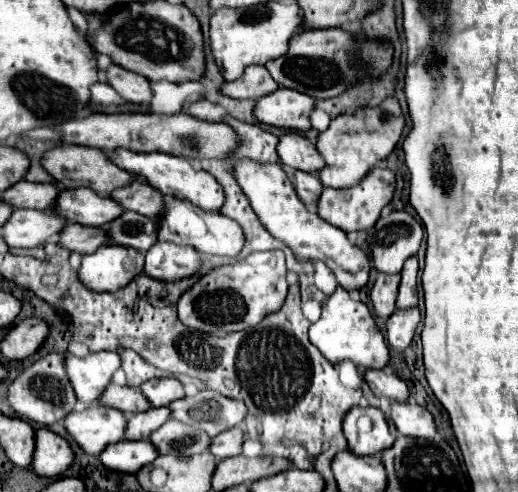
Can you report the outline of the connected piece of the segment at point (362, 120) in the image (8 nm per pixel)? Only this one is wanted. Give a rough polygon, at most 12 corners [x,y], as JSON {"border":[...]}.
{"border":[[394,97],[318,135],[324,187],[356,185],[402,135]]}

